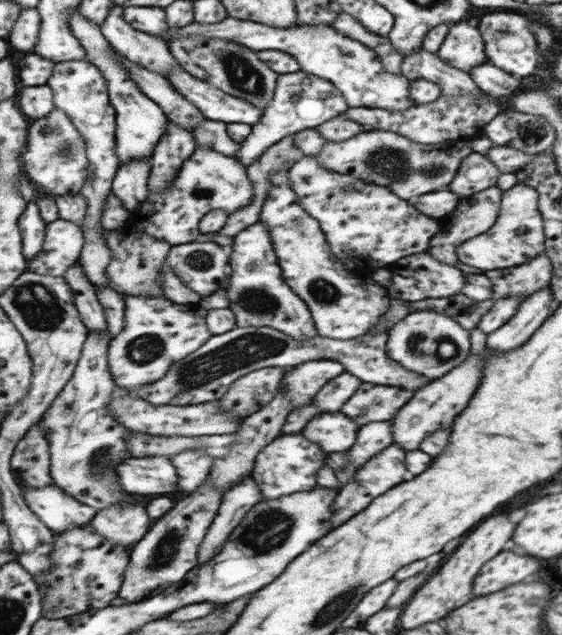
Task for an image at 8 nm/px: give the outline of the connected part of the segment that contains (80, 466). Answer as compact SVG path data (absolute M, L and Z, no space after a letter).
M109 331L101 335L89 332L73 375L60 391L60 394L42 413L39 420L39 428L45 432L46 439L48 439L49 461L51 464L50 476L53 478L54 484L97 511L112 505L122 504L122 502L134 502L134 498L136 498L136 496L126 494L126 492L120 490L121 486L117 481L118 475L115 469L119 462L132 456L128 443L126 443L126 436L128 436L130 430L116 422L107 410L108 403L111 401L111 392L117 386L110 374L107 361L107 350L110 341L111 334Z

